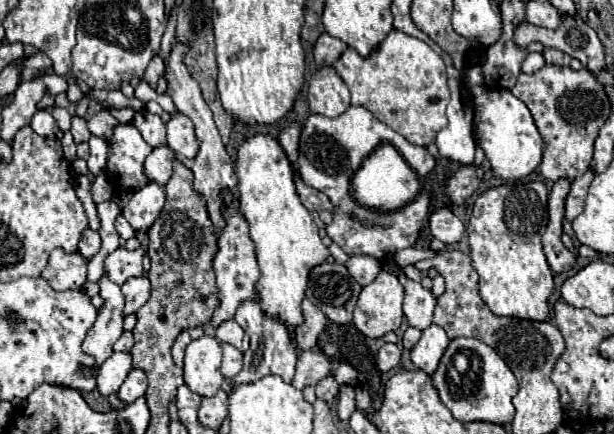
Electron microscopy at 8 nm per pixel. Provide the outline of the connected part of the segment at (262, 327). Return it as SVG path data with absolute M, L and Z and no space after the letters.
M255 300L243 302L237 308L235 314L235 322L245 330L245 334L251 338L251 346L243 356L243 368L241 372L233 378L233 386L241 386L241 384L251 384L257 382L265 376L281 376L283 382L291 382L295 376L295 364L297 364L297 352L293 350L293 344L289 340L289 334L285 330L285 324L267 318L265 314L261 314L261 308L257 306Z

